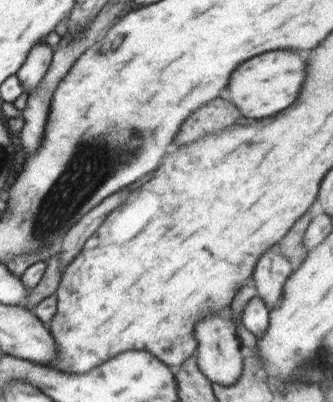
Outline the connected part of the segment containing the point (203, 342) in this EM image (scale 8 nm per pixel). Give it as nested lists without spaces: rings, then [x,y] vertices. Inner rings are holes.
[[[228,310],[210,313],[208,317],[200,319],[194,327],[196,336],[196,361],[200,371],[218,385],[234,385],[243,373],[243,354],[246,351],[242,346],[242,341],[236,333],[234,318],[231,318]]]

